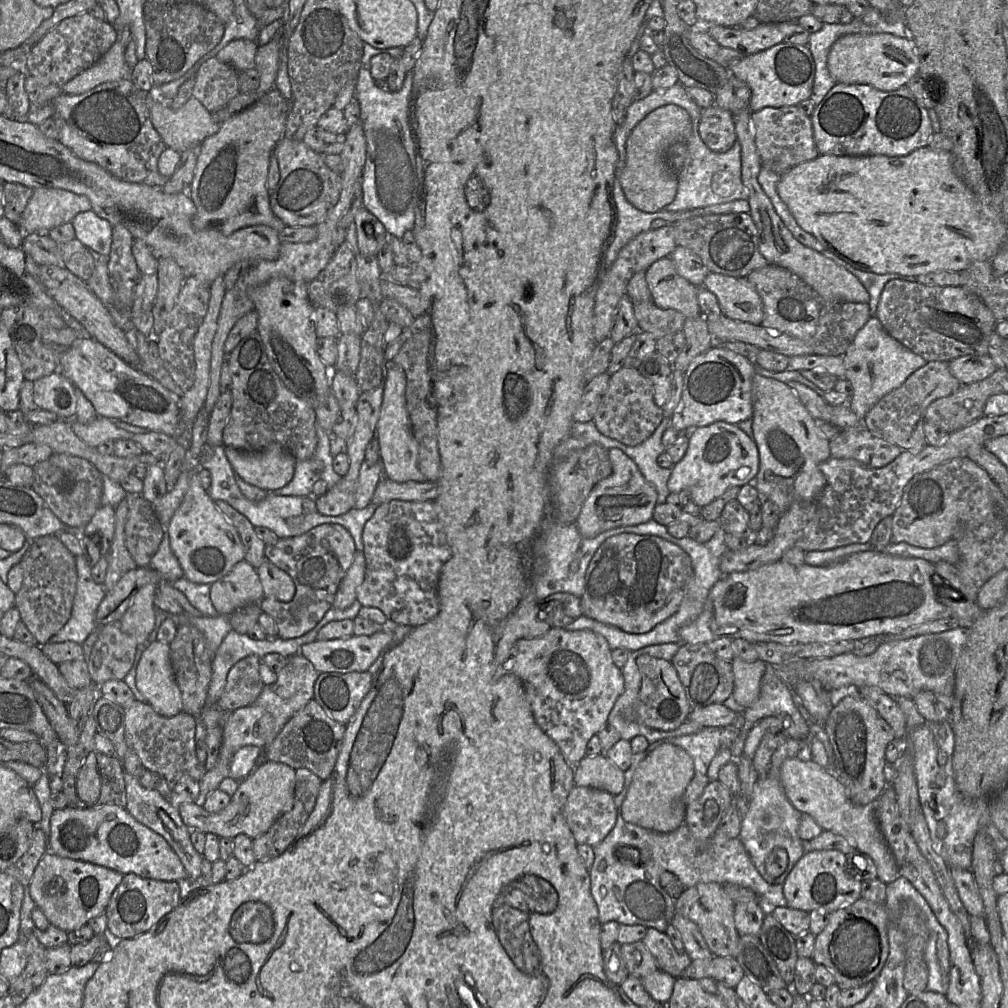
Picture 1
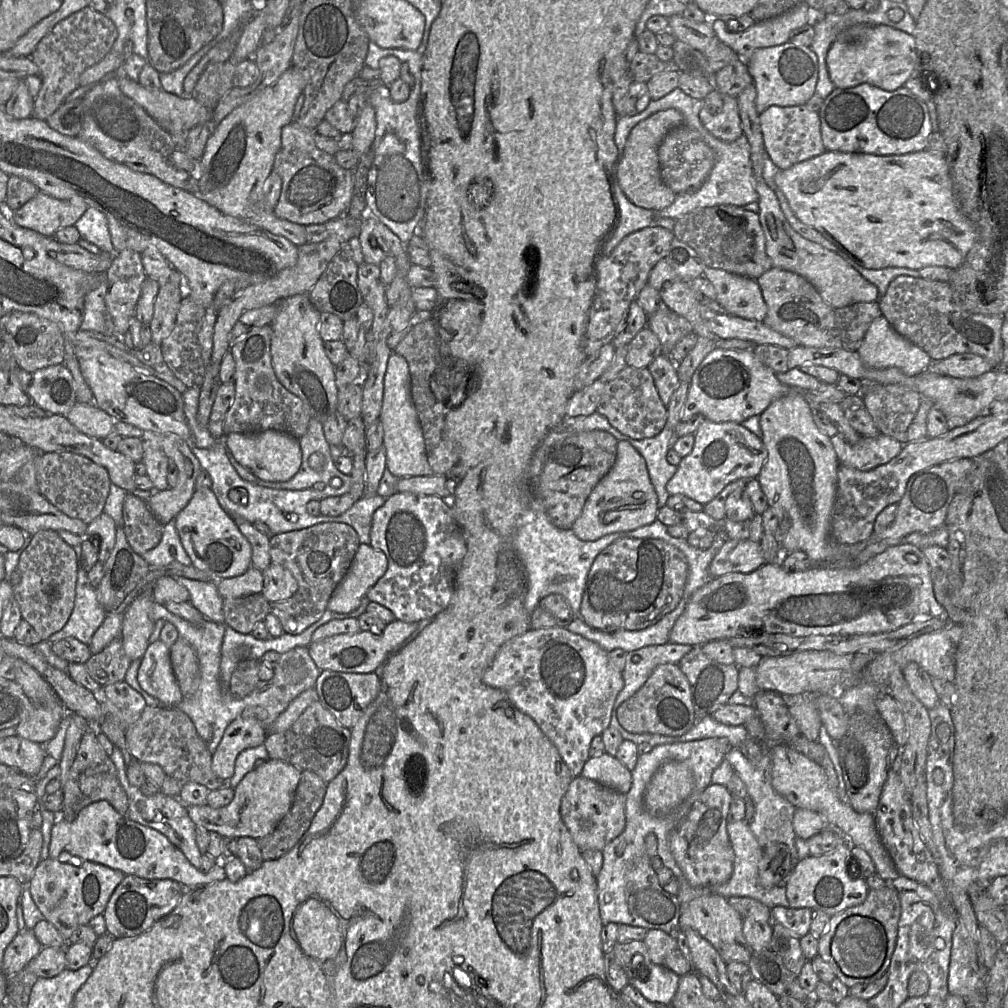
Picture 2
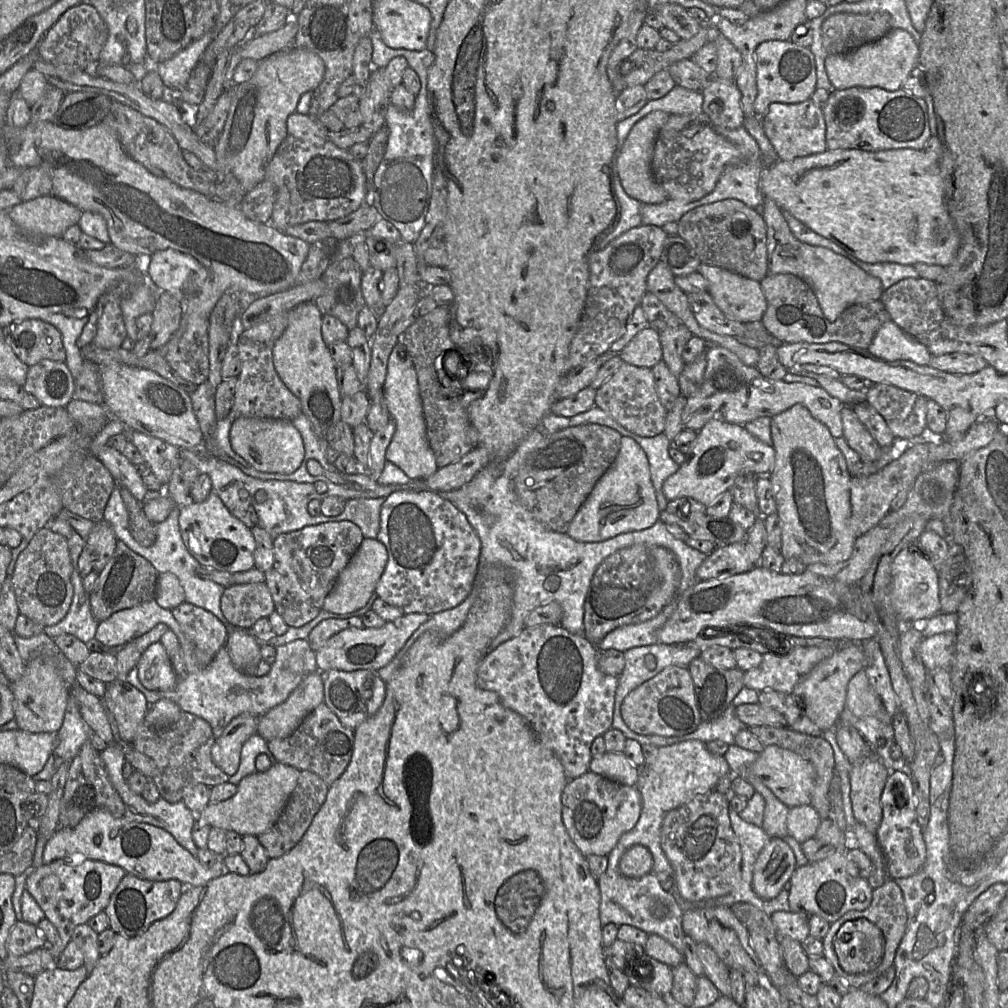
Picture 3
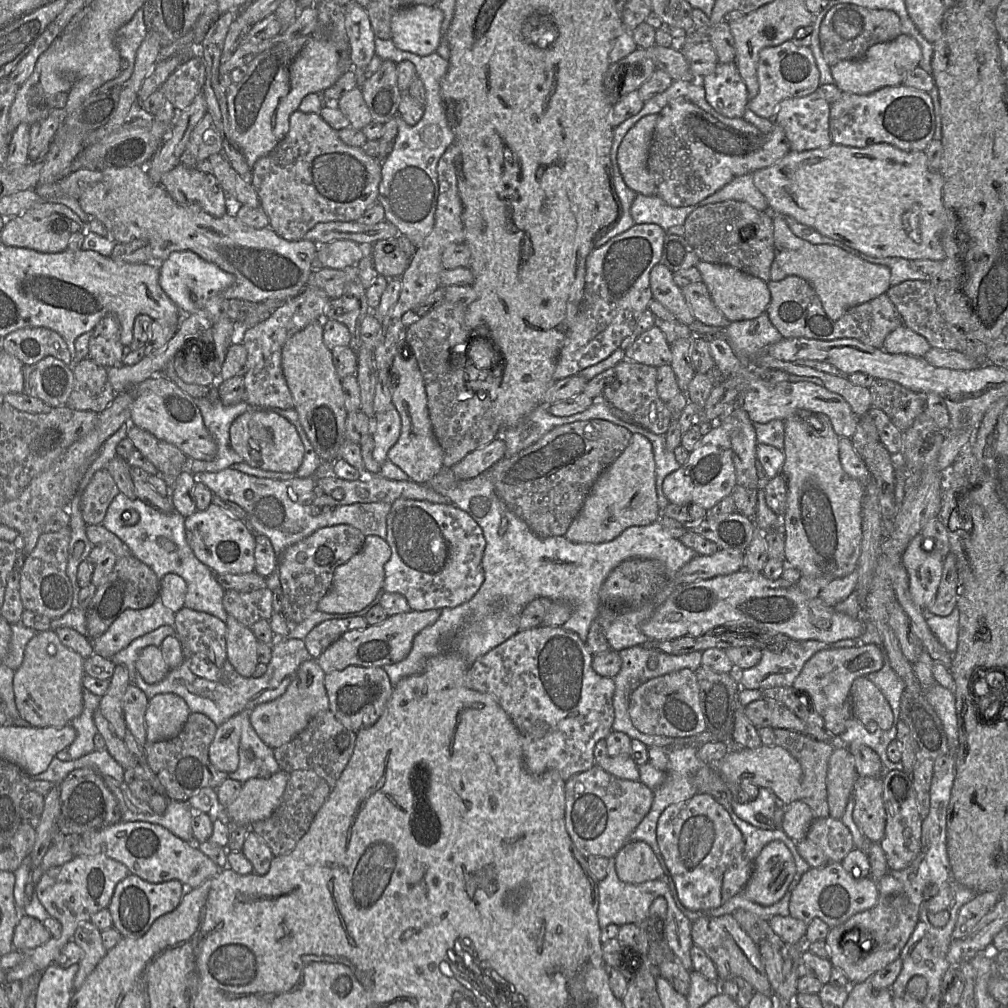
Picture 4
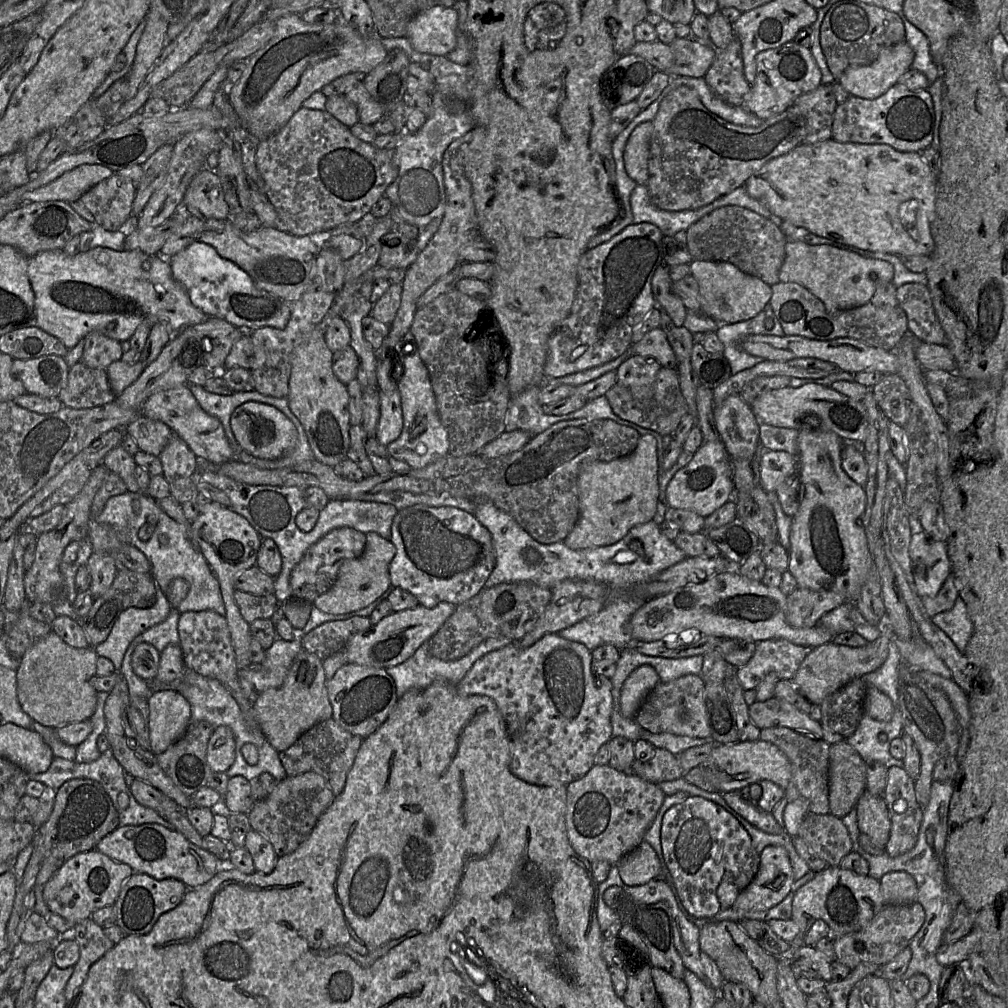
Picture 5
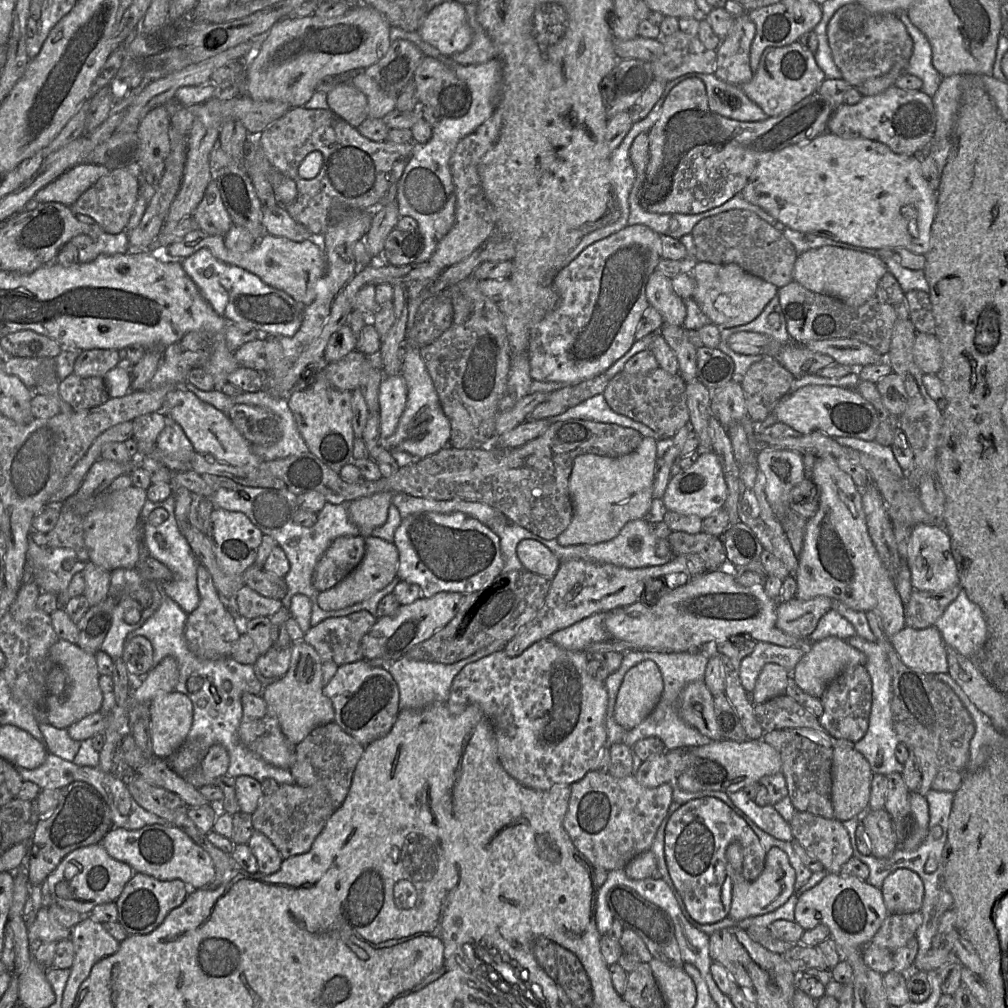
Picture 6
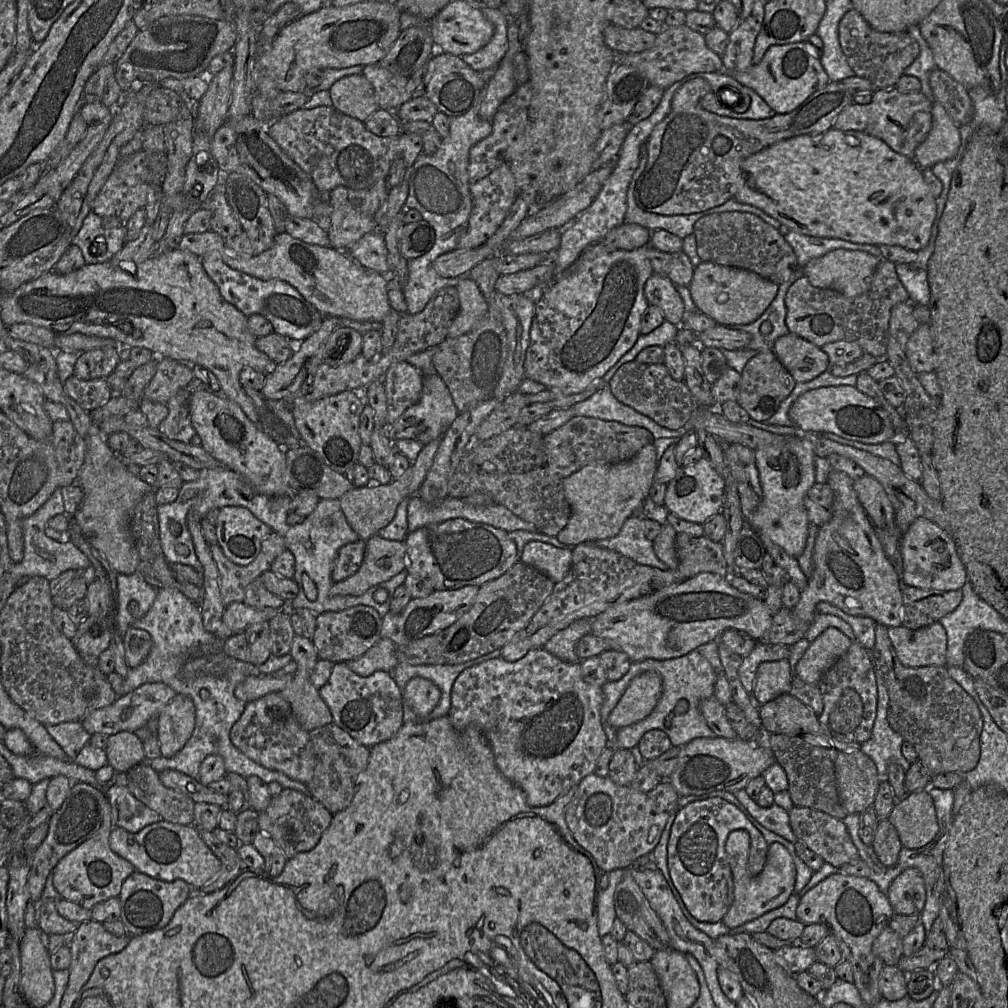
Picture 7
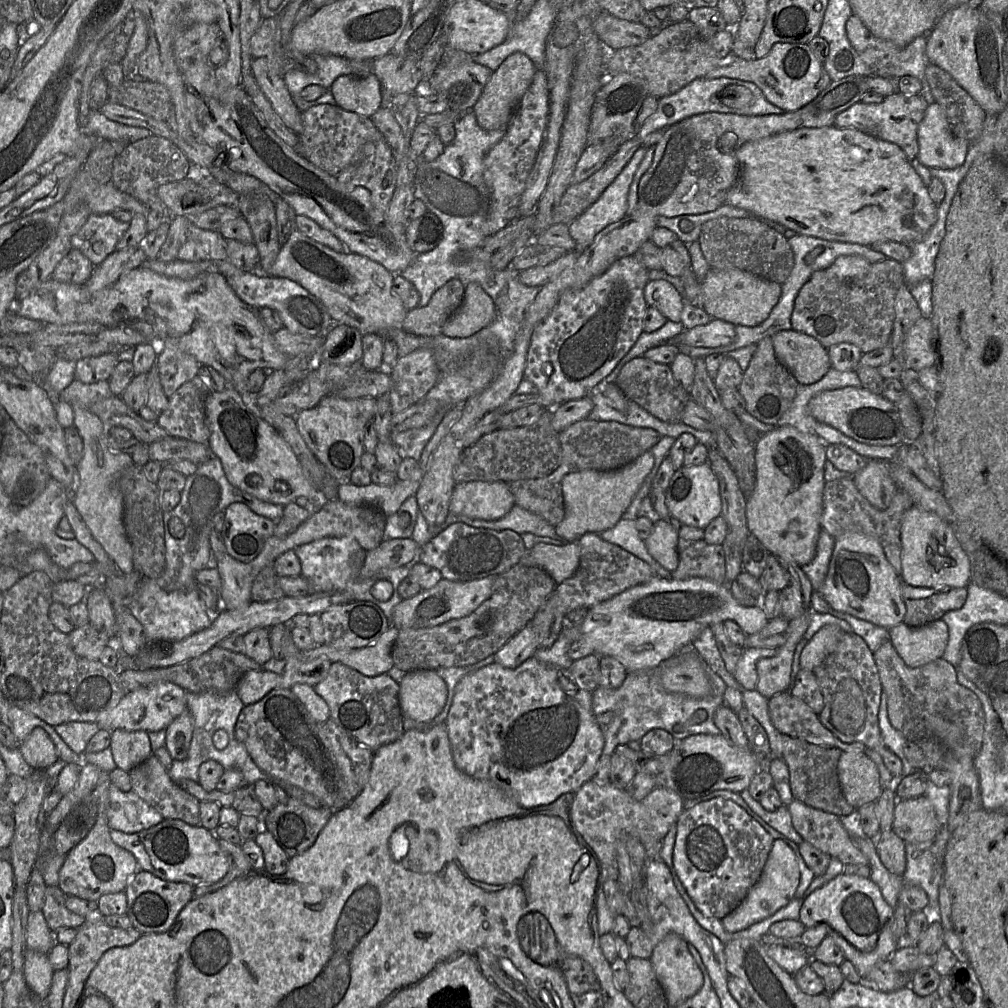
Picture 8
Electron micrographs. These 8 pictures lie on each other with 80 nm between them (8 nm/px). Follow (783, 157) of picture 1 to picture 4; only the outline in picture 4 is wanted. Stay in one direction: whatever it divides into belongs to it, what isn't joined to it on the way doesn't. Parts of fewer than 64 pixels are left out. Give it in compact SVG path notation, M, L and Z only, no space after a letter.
M816 91L779 103L772 122L784 129L790 151L802 152L832 144L829 133L830 106Z

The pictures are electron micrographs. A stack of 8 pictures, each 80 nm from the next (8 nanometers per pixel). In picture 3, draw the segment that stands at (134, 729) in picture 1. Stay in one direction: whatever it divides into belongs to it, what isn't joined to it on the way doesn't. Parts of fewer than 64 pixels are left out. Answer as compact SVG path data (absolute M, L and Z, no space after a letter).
M182 711L178 721L167 727L150 727L144 720L132 745L155 762L152 781L160 796L170 803L176 803L182 801L184 789L190 785L204 784L211 788L228 782L229 776L212 761L211 748L214 741L211 726L206 720Z

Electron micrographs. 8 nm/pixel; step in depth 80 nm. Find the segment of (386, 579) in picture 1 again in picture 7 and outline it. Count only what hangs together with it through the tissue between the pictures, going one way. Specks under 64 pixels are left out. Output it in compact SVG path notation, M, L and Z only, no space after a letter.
M463 518L432 523L409 532L404 543L407 549L405 570L429 579L434 590L482 586L504 574L518 561L518 548L507 531Z

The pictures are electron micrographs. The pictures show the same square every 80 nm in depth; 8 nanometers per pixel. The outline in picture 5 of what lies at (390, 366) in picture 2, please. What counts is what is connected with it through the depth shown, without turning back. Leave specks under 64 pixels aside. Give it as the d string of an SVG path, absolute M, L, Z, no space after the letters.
M410 331L396 347L396 360L400 361L400 378L396 385L401 396L403 427L398 439L391 442L387 449L391 457L405 461L413 469L419 469L448 454L448 432L439 416L428 369L420 358Z

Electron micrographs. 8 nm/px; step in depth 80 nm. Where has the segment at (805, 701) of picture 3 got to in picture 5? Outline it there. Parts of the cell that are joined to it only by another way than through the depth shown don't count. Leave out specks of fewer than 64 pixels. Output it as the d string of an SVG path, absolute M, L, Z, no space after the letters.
M884 621L880 637L862 647L850 647L829 642L814 648L802 661L793 682L796 688L811 702L821 705L822 702L838 689L855 678L862 678L867 673L880 668L888 656L888 649L894 633Z

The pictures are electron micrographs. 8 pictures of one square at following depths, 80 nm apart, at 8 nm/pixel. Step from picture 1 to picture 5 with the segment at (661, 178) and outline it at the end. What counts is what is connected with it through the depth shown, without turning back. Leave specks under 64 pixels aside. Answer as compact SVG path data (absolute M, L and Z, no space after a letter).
M653 122L639 124L625 145L623 160L628 176L638 185L645 185L649 178L648 159Z

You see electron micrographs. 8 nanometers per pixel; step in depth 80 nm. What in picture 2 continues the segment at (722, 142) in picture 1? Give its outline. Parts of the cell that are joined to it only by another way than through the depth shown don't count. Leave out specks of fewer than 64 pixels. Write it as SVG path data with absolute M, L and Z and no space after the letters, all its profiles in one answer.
M716 88L703 99L699 118L703 127L721 141L732 142L743 134L737 97L723 94Z

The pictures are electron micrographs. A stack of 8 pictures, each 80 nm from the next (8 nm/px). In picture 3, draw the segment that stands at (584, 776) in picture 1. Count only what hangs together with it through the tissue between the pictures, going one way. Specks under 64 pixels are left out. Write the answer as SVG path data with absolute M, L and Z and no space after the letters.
M605 752L599 757L592 757L589 771L623 785L634 786L639 779L640 769L623 753Z

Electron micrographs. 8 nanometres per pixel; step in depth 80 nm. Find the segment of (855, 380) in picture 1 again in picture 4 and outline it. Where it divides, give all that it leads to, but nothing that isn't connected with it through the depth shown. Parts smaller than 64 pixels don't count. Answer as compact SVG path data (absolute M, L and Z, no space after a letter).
M901 325L886 336L882 349L892 354L902 353L923 357L930 349L930 345L923 336Z

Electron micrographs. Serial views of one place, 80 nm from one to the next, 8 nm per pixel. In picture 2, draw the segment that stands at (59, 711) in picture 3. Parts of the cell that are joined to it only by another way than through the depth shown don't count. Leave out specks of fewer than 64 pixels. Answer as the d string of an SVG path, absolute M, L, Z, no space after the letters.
M33 705L28 717L16 726L16 735L45 745L55 736L61 720L54 717L50 709Z

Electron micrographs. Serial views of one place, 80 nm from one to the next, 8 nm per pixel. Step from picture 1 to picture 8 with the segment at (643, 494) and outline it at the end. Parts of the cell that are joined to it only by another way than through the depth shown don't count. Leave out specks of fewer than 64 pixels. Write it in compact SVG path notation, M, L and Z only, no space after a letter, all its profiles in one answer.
M651 450L645 451L632 462L613 470L586 469L572 472L562 479L565 505L563 520L555 526L556 534L564 541L575 541L587 532L601 533L612 528L630 505L645 477L654 466Z

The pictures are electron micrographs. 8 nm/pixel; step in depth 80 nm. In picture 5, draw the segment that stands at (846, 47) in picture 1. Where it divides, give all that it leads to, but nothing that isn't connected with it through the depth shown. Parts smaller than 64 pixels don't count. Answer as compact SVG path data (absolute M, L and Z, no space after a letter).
M899 42L880 50L877 58L866 66L852 66L847 68L837 81L850 95L864 99L875 99L896 85L902 75L912 65L915 53L906 42Z

